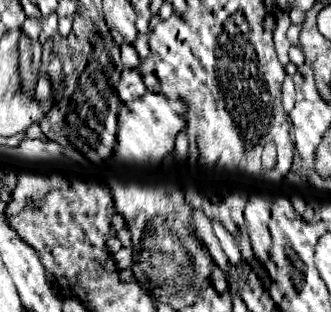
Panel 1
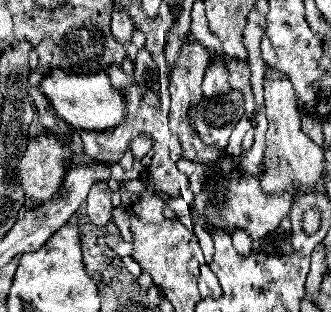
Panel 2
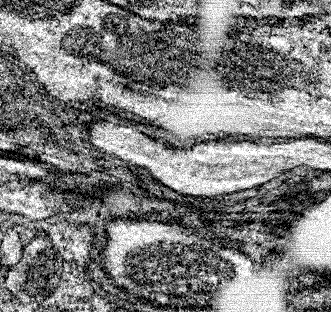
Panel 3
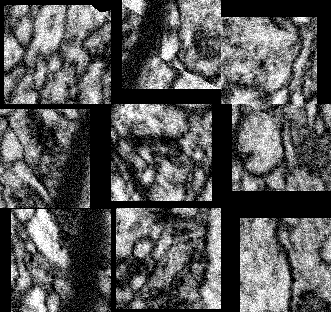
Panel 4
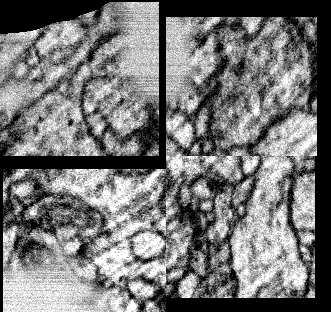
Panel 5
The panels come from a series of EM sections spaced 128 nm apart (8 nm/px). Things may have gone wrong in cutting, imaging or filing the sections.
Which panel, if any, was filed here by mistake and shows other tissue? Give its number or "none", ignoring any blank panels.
3

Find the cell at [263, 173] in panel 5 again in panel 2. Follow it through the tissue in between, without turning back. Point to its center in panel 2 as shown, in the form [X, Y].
[52, 305]

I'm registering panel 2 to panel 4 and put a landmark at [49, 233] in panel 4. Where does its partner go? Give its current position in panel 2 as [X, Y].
[307, 174]

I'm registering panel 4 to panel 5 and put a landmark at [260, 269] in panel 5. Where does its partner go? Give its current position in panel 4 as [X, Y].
[246, 248]

